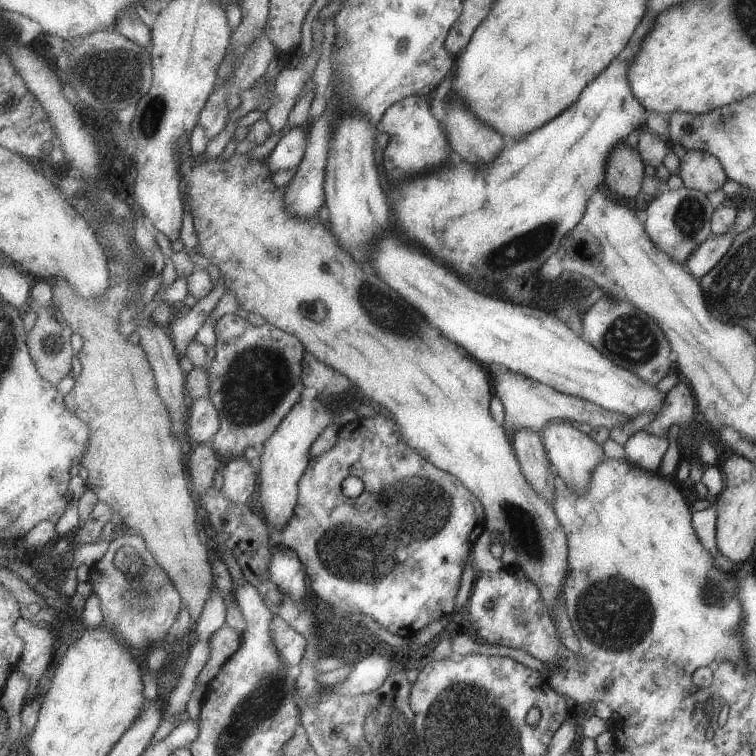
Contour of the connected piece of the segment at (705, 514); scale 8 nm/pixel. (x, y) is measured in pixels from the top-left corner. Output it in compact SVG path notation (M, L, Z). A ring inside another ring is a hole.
M715 503L707 510L700 512L693 511L692 521L696 536L700 543L715 558L715 563L723 571L732 573L734 563L730 560L725 561L725 556L718 552L717 545L717 510Z

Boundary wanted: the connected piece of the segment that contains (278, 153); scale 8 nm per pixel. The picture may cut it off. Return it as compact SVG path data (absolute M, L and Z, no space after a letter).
M298 126L291 130L277 145L267 160L276 174L280 171L299 169L306 158L306 150L310 144L309 130L304 126Z

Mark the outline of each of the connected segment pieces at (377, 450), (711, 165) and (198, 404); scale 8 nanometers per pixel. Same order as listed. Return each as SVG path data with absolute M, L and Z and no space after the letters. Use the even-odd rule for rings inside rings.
M378 414L376 418L357 418L356 420L344 425L340 432L340 442L330 450L322 454L320 458L313 458L309 470L304 474L300 482L300 504L296 508L294 518L290 520L290 526L280 533L279 547L292 548L296 550L304 564L306 564L307 574L312 580L313 589L316 593L328 603L331 603L333 609L338 612L345 612L352 615L364 614L370 615L384 630L404 638L412 638L410 634L420 632L424 626L428 626L432 620L440 620L448 614L452 614L456 596L461 588L461 579L466 566L466 558L472 551L476 540L486 530L486 516L482 502L450 473L442 471L424 458L420 458L398 434L398 426L392 424L392 420L384 418ZM356 476L362 479L364 490L358 498L350 498L344 494L344 480Z
M686 150L680 159L680 175L687 188L708 195L723 188L729 180L720 162L710 154L700 150Z
M210 396L191 402L189 436L195 446L210 444L222 427L221 412Z

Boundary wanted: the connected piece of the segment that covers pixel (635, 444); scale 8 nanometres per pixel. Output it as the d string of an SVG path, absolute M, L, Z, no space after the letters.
M645 430L636 432L624 445L626 456L631 464L637 465L641 470L659 473L662 458L669 447L669 432L664 436L654 436Z

